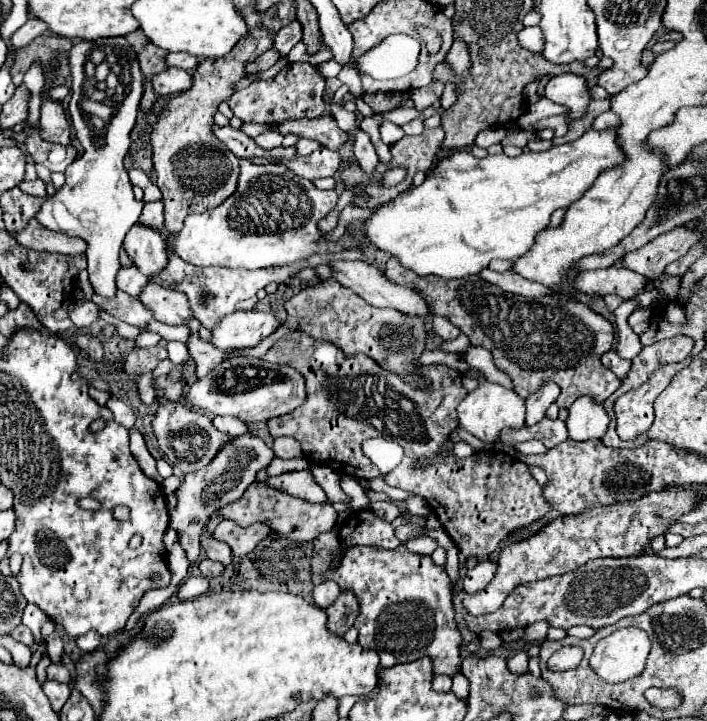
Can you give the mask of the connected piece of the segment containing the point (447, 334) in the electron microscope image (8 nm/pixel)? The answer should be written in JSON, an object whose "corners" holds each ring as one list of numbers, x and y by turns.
{"corners":[[434,316,434,318,432,318,432,326,434,326,434,332,436,332,438,336,442,336,444,340,456,338,456,336,460,334,460,330,458,330,448,318,442,318,442,316]]}

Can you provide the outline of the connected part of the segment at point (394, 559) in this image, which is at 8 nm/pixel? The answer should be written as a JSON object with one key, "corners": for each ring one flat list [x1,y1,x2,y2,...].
{"corners":[[352,546,334,572,334,582,342,590,354,592,360,600,360,616,354,626,358,630,380,630,374,634,358,634,358,642,378,652,382,668,428,656,434,664,434,674,454,676,460,672,462,634,454,620,450,578,430,556,412,554,402,546,394,550]]}

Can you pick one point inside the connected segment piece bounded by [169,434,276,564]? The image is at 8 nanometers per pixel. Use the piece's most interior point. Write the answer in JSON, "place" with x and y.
{"place":[201,493]}

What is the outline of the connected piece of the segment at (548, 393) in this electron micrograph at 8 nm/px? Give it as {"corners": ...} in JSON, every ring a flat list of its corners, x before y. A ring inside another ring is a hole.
{"corners":[[546,382,538,392,526,398,526,426,538,424,544,416,548,406,558,398,560,388,554,382]]}

